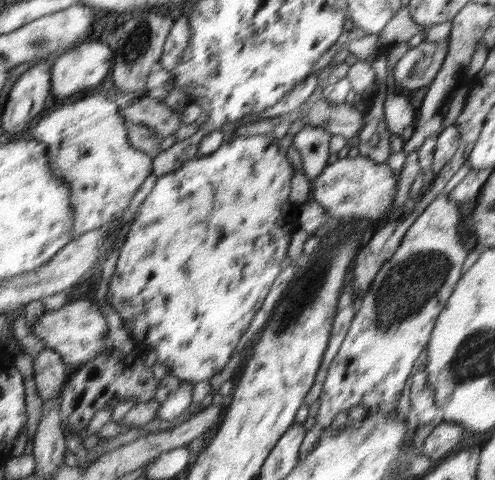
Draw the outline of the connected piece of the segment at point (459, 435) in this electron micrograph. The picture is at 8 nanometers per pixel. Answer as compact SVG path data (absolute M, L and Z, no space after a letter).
M442 422L427 436L422 444L421 454L432 460L439 460L453 452L453 448L463 440L464 428L457 423Z

